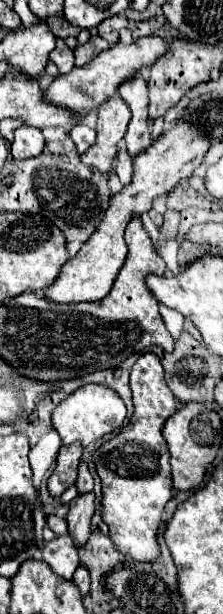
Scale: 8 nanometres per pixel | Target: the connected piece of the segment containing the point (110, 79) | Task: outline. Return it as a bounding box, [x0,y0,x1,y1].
[47,37,169,115]

